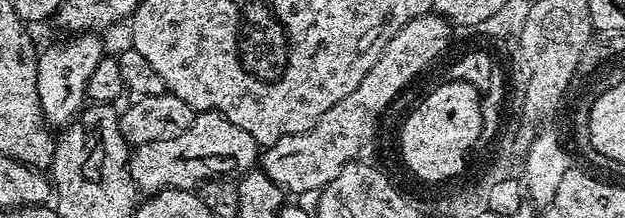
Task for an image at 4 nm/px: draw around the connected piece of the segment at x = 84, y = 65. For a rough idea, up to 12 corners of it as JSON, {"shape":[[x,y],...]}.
{"shape":[[98,33],[64,37],[38,55],[37,96],[48,126],[85,105],[105,56]]}

